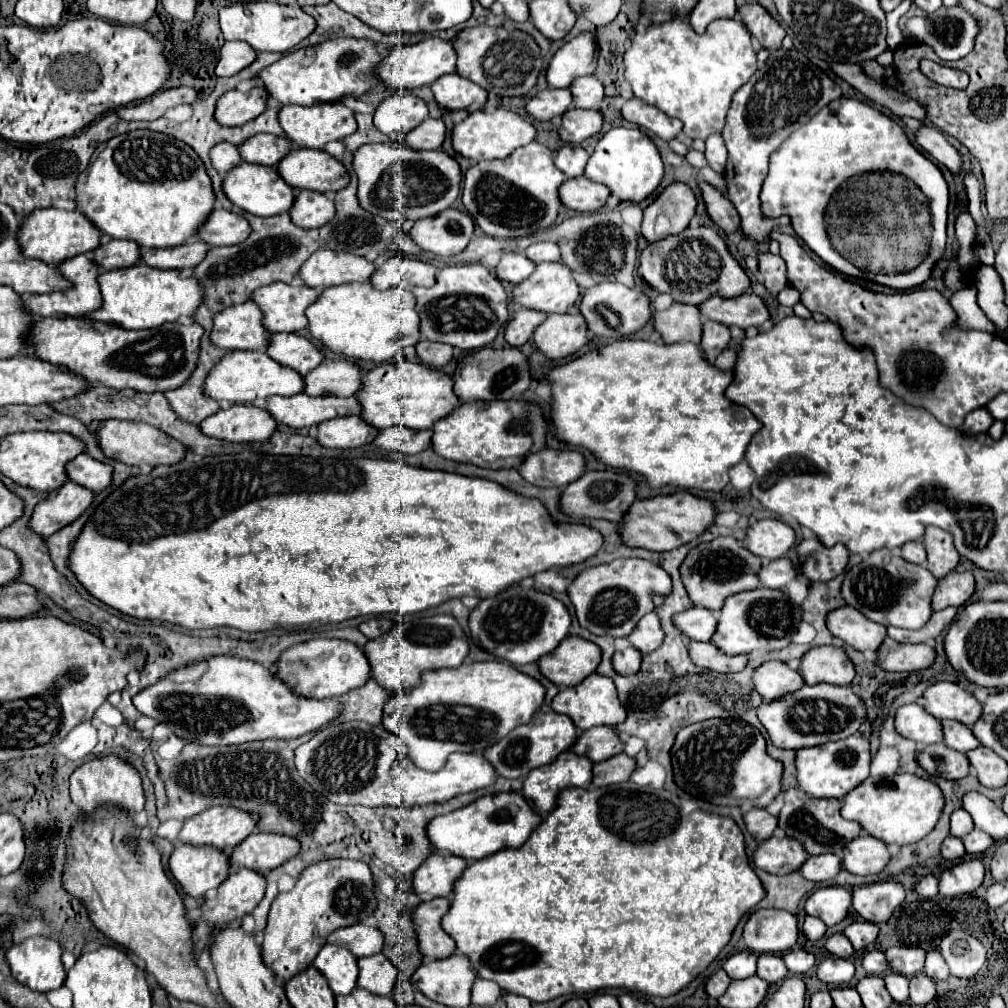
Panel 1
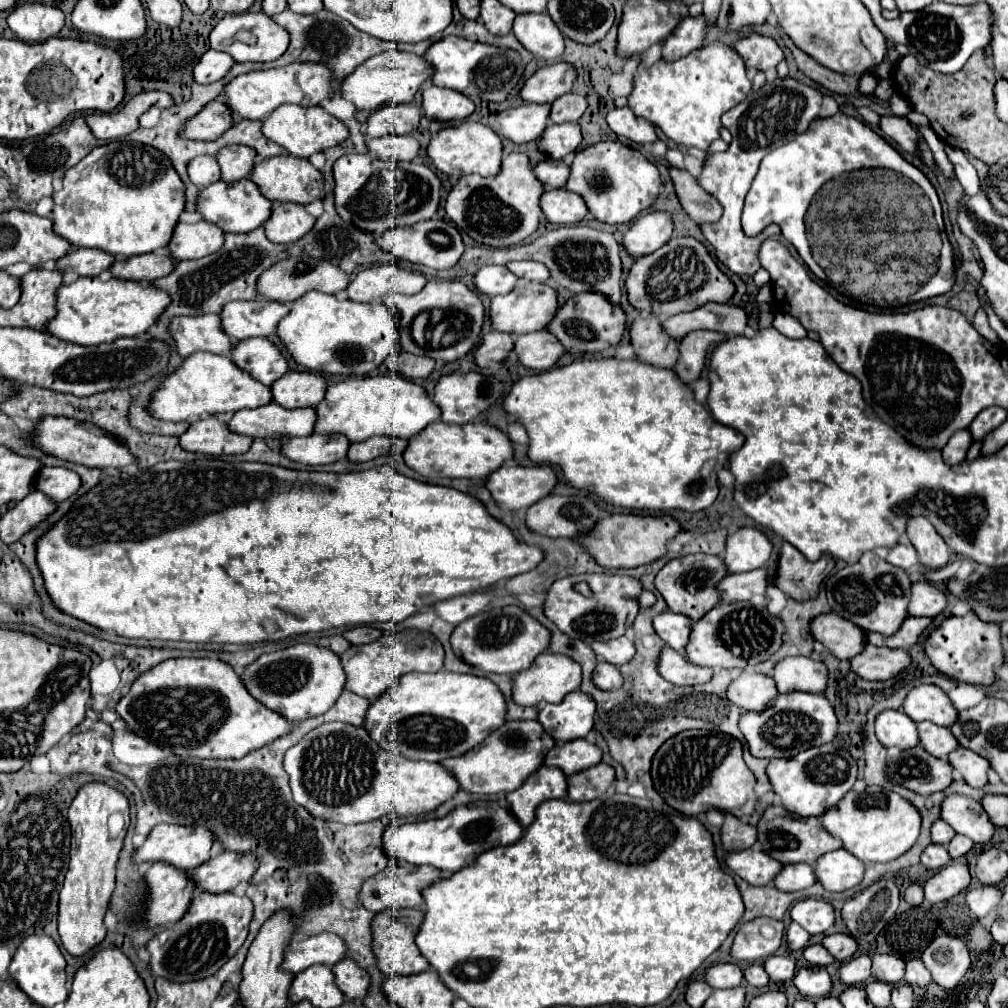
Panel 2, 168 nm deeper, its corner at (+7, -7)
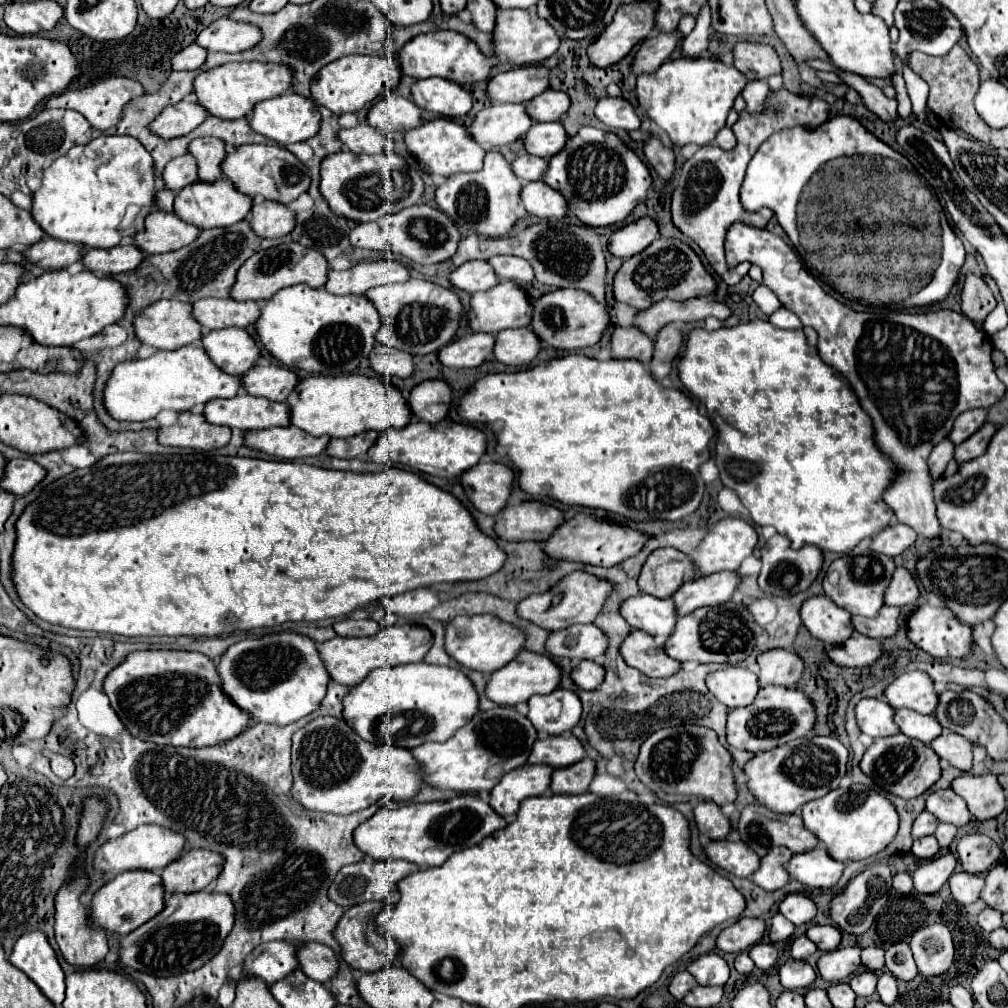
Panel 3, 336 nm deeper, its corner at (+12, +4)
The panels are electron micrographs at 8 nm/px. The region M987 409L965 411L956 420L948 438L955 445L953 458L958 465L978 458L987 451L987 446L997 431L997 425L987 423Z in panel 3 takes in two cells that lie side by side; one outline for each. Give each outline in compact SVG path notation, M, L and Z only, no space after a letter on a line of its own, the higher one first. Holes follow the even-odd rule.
M976 408L974 410L965 411L956 420L954 420L953 428L948 438L953 445L958 446L965 442L967 438L975 434L979 428L985 423L987 409Z
M985 421L975 434L967 438L965 442L955 446L953 458L955 458L957 464L962 465L983 455L984 452L987 451L987 446L989 446L991 437L993 437L995 431L997 431L997 427L997 425Z

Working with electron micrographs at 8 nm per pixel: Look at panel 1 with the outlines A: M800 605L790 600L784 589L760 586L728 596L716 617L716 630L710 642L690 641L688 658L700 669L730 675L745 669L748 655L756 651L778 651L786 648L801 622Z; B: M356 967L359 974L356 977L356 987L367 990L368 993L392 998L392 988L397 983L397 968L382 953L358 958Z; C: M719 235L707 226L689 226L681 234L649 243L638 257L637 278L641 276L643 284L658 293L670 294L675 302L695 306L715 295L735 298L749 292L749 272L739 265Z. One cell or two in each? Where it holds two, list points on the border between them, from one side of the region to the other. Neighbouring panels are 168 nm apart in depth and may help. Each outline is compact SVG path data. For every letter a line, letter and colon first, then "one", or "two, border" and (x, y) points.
A: two, border (710, 641), (721, 652), (731, 655), (745, 654), (747, 656)
B: one
C: one

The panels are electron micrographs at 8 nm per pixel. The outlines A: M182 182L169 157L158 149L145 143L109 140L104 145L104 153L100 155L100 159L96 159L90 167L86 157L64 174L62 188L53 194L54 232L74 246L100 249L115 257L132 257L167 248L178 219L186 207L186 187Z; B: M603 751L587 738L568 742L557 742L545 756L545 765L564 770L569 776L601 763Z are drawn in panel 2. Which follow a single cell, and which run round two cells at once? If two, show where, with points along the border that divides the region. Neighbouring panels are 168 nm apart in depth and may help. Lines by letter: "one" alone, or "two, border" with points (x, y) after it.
A: one
B: one

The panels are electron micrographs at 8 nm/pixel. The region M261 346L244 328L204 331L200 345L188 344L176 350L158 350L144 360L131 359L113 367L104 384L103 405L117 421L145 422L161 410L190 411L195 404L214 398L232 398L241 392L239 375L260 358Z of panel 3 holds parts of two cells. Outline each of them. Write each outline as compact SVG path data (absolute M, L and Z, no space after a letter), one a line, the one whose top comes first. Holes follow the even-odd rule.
M244 328L204 331L200 345L217 369L237 377L252 368L260 358L261 346Z
M188 344L176 350L158 350L144 360L120 362L106 379L102 395L103 405L114 420L145 422L161 410L187 412L195 404L205 404L214 398L232 398L240 392L239 377L217 369L202 345Z

